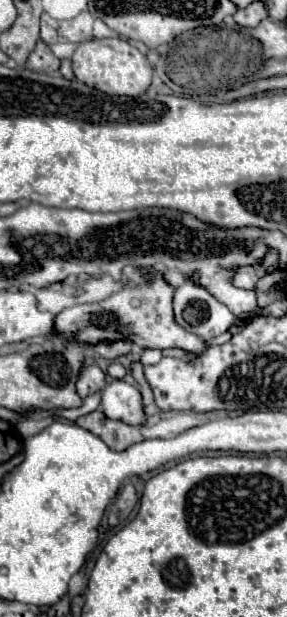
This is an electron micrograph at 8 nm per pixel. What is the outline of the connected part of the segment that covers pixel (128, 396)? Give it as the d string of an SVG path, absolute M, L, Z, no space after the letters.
M111 380L103 388L101 406L103 414L111 420L121 420L131 426L141 426L145 420L141 392L137 386L131 386L125 380Z

